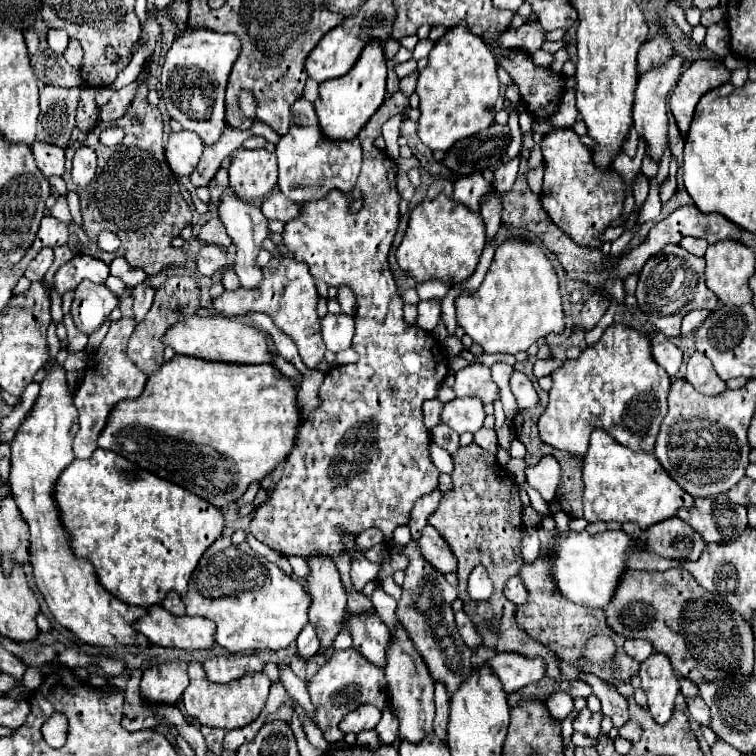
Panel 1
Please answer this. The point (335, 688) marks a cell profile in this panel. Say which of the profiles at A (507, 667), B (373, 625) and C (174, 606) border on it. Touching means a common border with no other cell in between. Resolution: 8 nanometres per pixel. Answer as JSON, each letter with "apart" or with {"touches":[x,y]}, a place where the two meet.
{"A":"apart","B":{"touches":[366,658]},"C":"apart"}

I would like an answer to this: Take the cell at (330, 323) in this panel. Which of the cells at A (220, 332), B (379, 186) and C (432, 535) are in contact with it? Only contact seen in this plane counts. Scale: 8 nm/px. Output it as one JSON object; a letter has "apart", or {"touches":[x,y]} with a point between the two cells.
{"A":"apart","B":{"touches":[354,331]},"C":"apart"}

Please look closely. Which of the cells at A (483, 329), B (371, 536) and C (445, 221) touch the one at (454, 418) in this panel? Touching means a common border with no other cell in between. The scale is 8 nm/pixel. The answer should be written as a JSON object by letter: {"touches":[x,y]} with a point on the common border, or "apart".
{"A":"apart","B":"apart","C":"apart"}

